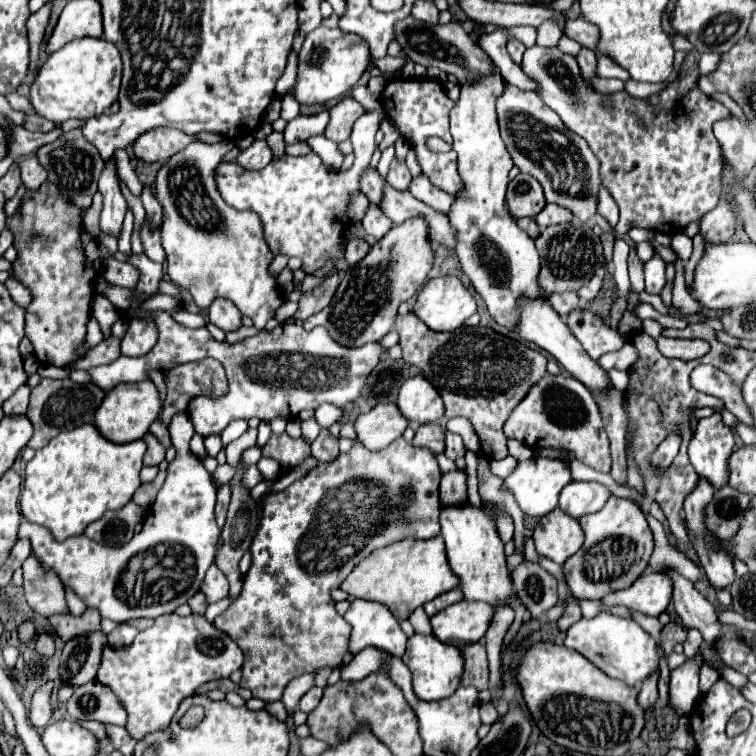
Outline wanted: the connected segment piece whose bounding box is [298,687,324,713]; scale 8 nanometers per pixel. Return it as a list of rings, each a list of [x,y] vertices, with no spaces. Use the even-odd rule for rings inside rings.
[[[312,687],[302,699],[300,699],[300,705],[298,705],[298,709],[300,711],[304,711],[304,713],[310,713],[318,703],[320,703],[320,697],[322,697],[322,687]]]

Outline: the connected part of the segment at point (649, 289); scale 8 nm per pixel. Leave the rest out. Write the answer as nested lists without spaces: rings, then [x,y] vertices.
[[[654,255],[650,261],[644,263],[644,279],[646,279],[646,293],[650,295],[658,295],[662,291],[662,287],[666,285],[664,279],[664,261]]]

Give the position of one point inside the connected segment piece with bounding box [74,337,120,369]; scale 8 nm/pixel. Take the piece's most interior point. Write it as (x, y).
(109, 350)

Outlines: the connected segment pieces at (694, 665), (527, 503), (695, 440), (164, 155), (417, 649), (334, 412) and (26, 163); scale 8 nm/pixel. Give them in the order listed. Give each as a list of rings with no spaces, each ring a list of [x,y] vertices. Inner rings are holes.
[[[696,655],[694,661],[684,663],[682,667],[674,669],[670,673],[670,703],[668,707],[678,711],[680,715],[688,715],[696,701],[700,699],[700,689],[698,689],[698,667],[700,667],[702,657]]]
[[[532,457],[526,461],[520,461],[518,467],[510,477],[504,479],[504,485],[514,493],[516,503],[520,509],[530,515],[530,517],[544,517],[552,509],[558,507],[558,495],[560,491],[572,481],[570,477],[570,467],[566,459],[552,459],[552,457]]]
[[[720,413],[700,419],[688,447],[688,457],[696,473],[714,489],[728,483],[728,457],[734,449],[734,433],[722,423]]]
[[[152,129],[148,133],[142,133],[132,143],[132,149],[134,155],[142,161],[164,163],[168,157],[172,157],[192,141],[196,139],[186,133],[180,133],[178,129]]]
[[[412,635],[408,639],[408,647],[406,653],[402,657],[402,661],[408,665],[408,669],[414,675],[414,691],[420,699],[424,701],[436,701],[436,699],[444,699],[448,695],[452,695],[458,685],[460,685],[460,677],[464,673],[464,655],[458,647],[454,645],[446,645],[442,641],[438,641],[434,635]]]
[[[320,405],[320,407],[316,409],[316,423],[320,425],[320,429],[328,429],[330,425],[338,423],[342,415],[344,415],[342,409],[336,409],[336,407],[332,407],[332,405]]]
[[[30,155],[30,157],[20,159],[18,165],[20,165],[20,171],[22,171],[22,183],[24,183],[24,187],[30,193],[34,193],[36,189],[40,189],[40,185],[46,181],[46,169],[40,167],[38,159],[34,155]]]

